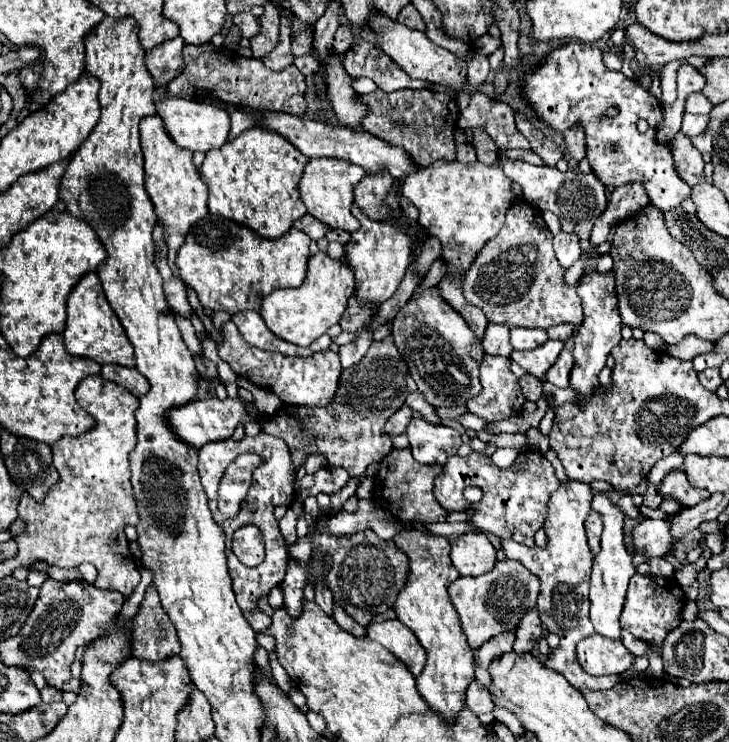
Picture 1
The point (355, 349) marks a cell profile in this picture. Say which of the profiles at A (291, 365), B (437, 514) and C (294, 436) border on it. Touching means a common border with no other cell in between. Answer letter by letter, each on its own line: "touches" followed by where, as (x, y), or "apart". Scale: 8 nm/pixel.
A: touches (339, 361)
B: apart
C: touches (360, 359)

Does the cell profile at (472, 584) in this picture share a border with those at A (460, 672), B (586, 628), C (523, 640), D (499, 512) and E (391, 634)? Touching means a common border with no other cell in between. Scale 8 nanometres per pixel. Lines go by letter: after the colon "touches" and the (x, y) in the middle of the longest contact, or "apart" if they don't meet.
A: touches (458, 613)
B: touches (532, 572)
C: touches (524, 614)
D: apart
E: apart

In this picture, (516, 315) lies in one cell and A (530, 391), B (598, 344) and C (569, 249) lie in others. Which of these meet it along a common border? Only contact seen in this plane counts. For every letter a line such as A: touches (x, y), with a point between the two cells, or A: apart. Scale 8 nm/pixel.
A: apart
B: touches (581, 305)
C: touches (555, 256)

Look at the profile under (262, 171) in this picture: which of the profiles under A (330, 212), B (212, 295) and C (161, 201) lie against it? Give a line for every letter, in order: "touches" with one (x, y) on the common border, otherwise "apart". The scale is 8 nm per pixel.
A: touches (298, 189)
B: touches (248, 226)
C: touches (207, 189)

